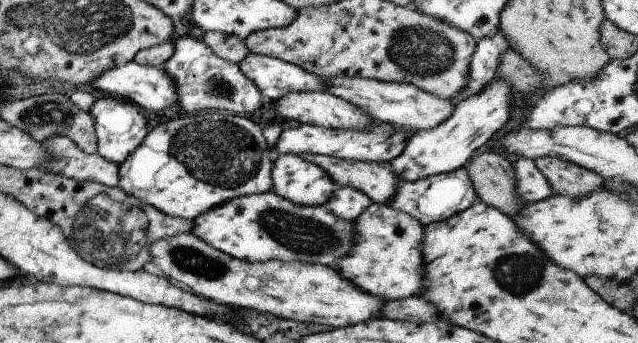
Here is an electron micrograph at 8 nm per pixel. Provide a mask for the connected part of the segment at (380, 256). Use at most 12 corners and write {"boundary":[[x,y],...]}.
{"boundary":[[376,202],[334,270],[393,301],[425,281],[419,219]]}

